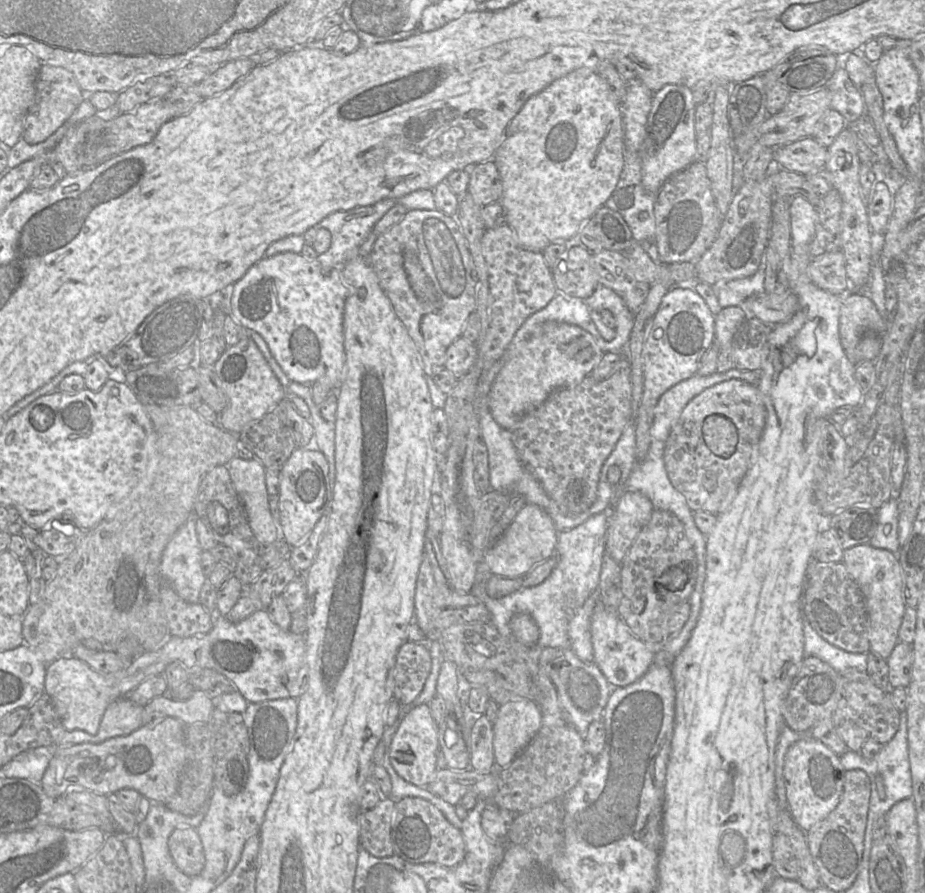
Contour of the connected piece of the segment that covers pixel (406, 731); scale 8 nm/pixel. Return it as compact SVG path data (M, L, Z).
M422 704L413 707L402 718L388 748L388 754L392 767L400 777L413 785L426 787L438 770L439 750L438 725L432 717L429 706Z

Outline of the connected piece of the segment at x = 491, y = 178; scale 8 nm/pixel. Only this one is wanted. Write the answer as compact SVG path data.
M487 160L469 169L468 192L480 207L500 202L502 180L494 160Z

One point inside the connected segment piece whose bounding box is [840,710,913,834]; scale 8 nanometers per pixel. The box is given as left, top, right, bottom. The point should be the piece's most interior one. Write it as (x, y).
(892, 762)

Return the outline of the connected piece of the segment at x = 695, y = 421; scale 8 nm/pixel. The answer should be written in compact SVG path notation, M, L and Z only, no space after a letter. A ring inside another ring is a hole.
M741 380L716 384L694 397L674 423L664 449L664 463L672 486L683 495L692 511L720 514L733 502L745 476L752 453L766 424L767 411L757 386ZM710 415L730 419L738 432L735 452L728 458L713 454L705 444L702 426Z

